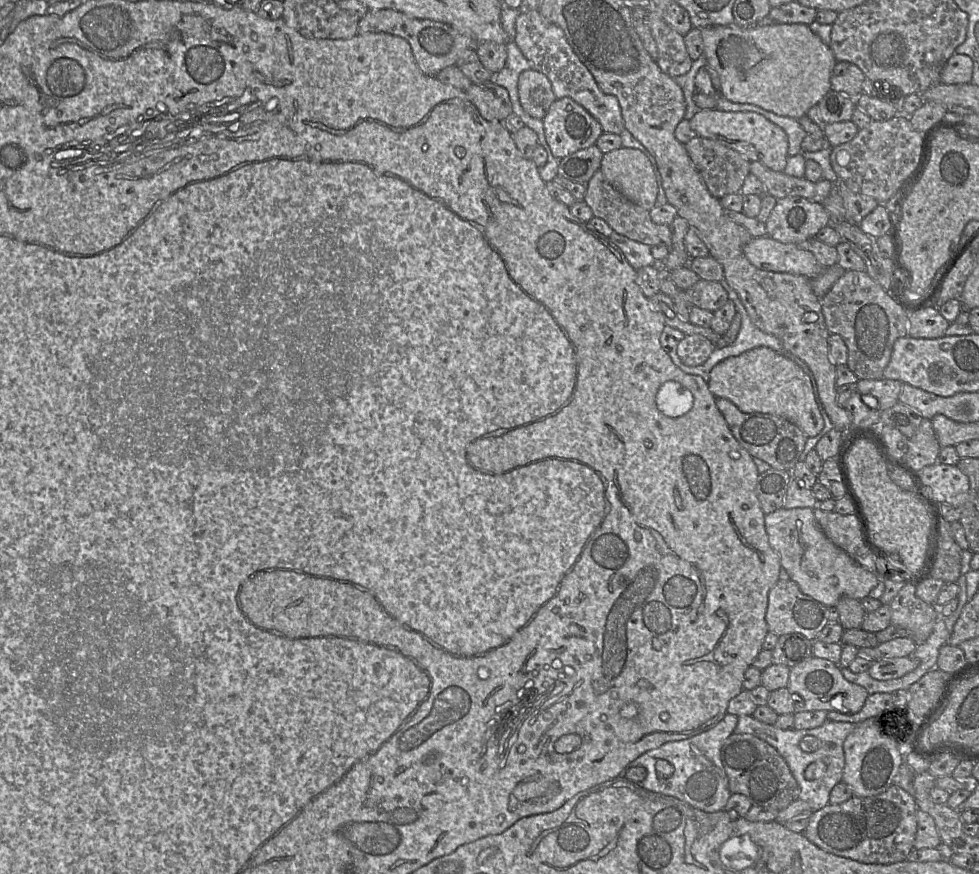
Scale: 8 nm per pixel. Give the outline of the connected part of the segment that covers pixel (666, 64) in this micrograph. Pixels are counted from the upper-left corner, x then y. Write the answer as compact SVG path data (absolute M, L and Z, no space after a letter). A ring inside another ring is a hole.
M645 7L645 23L657 45L656 63L672 78L685 75L692 67L684 36L671 28L655 12Z

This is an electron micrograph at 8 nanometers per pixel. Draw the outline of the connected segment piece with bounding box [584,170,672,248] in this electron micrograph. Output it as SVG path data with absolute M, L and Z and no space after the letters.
M601 170L595 172L586 184L584 202L590 207L595 217L604 220L617 234L650 247L665 245L670 248L672 242L670 225L659 225L654 223L649 212L618 192L606 180Z

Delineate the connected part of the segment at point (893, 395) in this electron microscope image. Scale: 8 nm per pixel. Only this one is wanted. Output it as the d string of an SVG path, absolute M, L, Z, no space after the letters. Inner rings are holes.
M862 379L854 385L855 390L863 398L865 404L871 408L876 408L883 412L893 407L898 402L898 397L903 383L891 379ZM867 398L875 398L875 403L868 405Z

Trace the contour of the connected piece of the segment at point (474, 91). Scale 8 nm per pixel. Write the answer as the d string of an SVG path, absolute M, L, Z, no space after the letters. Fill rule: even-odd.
M493 81L472 83L465 91L480 115L491 122L501 122L512 114L508 91Z

